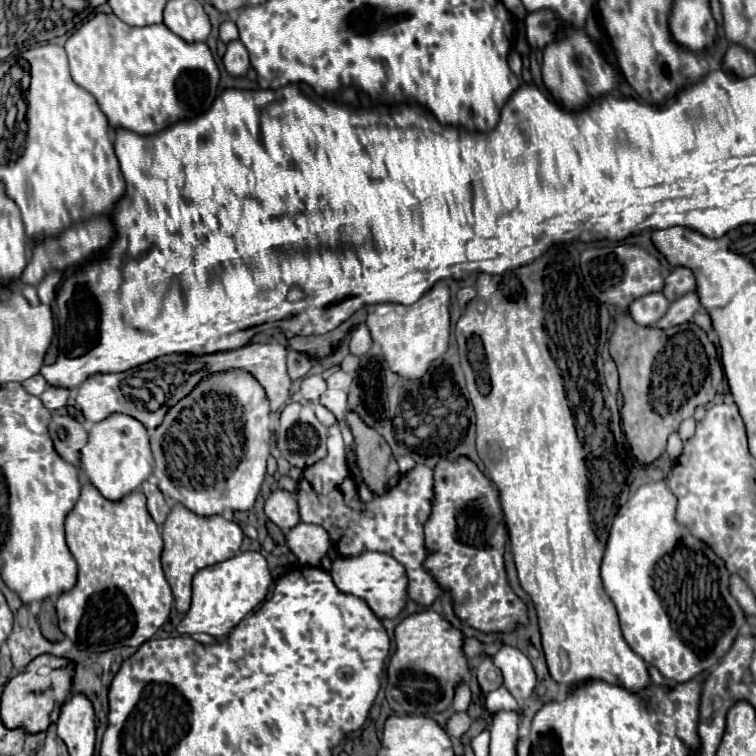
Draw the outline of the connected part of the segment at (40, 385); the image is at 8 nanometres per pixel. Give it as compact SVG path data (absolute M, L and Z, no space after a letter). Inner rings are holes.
M35 374L35 376L31 376L29 380L25 380L25 382L23 382L23 386L27 388L27 392L29 392L29 394L39 396L39 394L47 388L47 382L45 382L45 378L43 378L41 374Z

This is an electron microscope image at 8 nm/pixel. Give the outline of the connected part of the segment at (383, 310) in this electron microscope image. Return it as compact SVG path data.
M439 280L411 306L395 302L371 304L367 308L365 324L371 332L373 342L381 346L389 368L409 380L415 380L417 376L425 374L425 368L429 368L429 364L437 360L437 356L445 354L449 342L449 286L445 284L445 280Z

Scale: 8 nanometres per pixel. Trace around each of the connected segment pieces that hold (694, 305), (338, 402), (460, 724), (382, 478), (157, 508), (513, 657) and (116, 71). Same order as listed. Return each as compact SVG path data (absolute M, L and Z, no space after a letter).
M695 292L685 294L685 296L681 296L681 298L677 298L675 302L671 302L667 314L665 314L661 320L657 320L657 322L653 324L653 328L669 328L669 324L671 324L671 326L677 326L677 324L689 322L699 308L701 308L701 302L699 302L697 294L695 294Z
M327 390L319 402L329 408L337 418L343 418L347 414L347 392L343 390Z
M455 714L447 720L447 732L453 737L461 738L471 727L471 720L452 720L456 719L457 715Z
M347 414L347 424L353 434L355 452L357 452L357 466L361 470L363 482L375 496L387 492L387 466L391 460L391 448L385 440L355 414Z
M143 482L143 484L141 484L141 490L143 490L145 496L147 496L147 508L149 508L149 514L153 516L155 524L157 524L157 526L163 526L163 522L165 522L169 510L171 510L169 504L167 504L167 500L165 500L165 496L163 496L161 490L159 490L155 484L151 484L151 482Z
M501 646L501 650L493 656L495 666L503 674L503 686L517 698L529 698L535 688L535 670L529 658L513 646Z
M97 13L67 38L65 52L69 56L71 78L75 84L91 92L101 110L105 112L113 128L121 126L135 134L155 134L169 124L195 118L199 112L211 108L217 96L219 68L213 60L213 54L205 42L185 42L173 34L165 24L151 26L129 26L119 20L115 14Z

